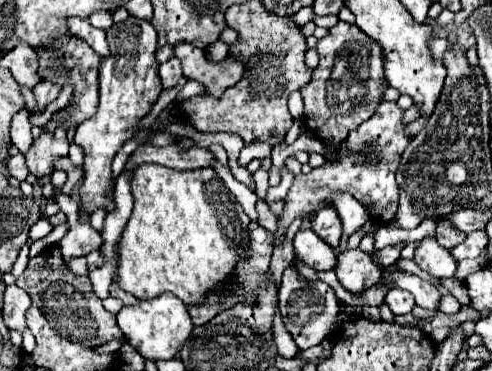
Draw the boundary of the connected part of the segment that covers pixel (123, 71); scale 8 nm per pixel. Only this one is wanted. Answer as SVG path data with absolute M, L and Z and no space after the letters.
M127 18L121 24L113 24L107 30L107 42L111 54L101 58L99 64L99 108L95 116L81 122L75 132L75 142L83 146L85 152L85 178L79 192L83 208L89 214L97 208L105 208L107 212L113 210L113 194L109 194L113 156L135 134L139 120L151 110L159 98L159 92L163 90L159 78L159 62L155 58L157 32L147 20Z

